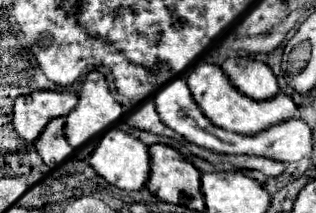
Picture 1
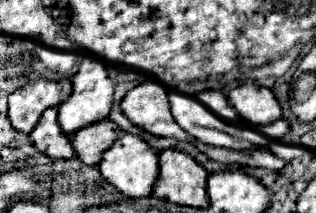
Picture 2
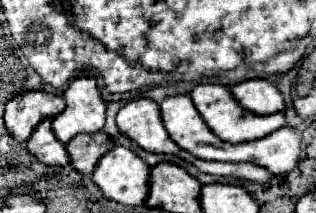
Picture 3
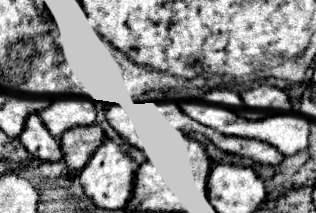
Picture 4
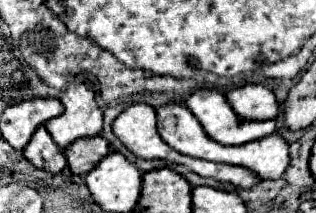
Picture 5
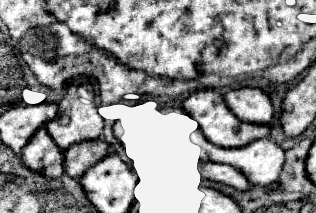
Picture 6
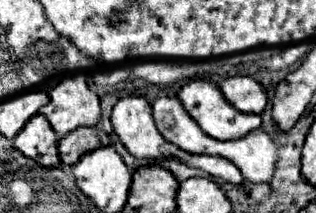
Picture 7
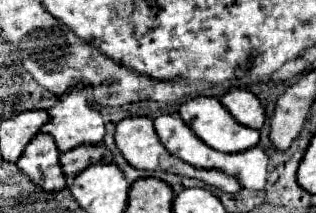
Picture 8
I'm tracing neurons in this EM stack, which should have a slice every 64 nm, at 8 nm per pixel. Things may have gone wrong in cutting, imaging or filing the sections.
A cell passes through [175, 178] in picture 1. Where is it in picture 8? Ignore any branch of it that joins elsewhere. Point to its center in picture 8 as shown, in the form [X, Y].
[150, 208]

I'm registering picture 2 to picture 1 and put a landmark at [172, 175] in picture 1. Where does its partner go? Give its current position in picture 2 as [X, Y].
[183, 176]

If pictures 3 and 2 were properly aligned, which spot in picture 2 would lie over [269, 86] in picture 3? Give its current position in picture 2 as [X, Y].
[265, 95]

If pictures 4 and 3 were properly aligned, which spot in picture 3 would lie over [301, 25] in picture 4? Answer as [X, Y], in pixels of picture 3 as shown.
[300, 20]

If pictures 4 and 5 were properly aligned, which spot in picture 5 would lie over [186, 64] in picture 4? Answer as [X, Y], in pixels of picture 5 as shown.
[177, 62]

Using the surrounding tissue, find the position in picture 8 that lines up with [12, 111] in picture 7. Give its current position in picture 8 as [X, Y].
[15, 127]

